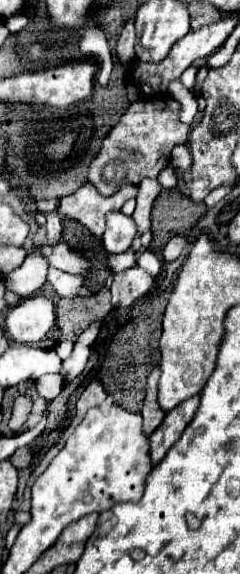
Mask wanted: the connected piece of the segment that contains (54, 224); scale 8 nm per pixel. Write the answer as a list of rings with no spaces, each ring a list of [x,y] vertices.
[[[56,212],[46,214],[46,232],[48,232],[48,244],[58,244],[60,242],[60,232],[62,232],[62,222]]]

